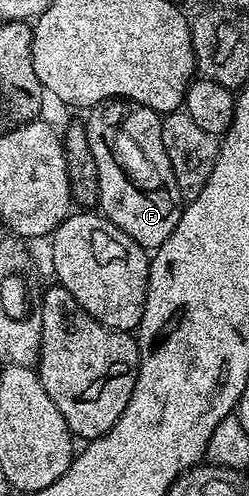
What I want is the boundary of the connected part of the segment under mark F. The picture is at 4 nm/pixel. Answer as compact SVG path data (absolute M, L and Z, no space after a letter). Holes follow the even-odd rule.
M92 117L84 120L88 134L88 146L92 146L92 158L96 158L96 174L98 175L98 204L101 215L111 220L116 227L124 230L128 238L132 238L141 248L156 250L176 230L176 222L180 222L184 201L182 196L144 196L144 190L138 192L138 184L132 188L124 182L118 172L118 164L114 162L114 150L110 142L102 142L102 130L94 128ZM136 190L136 196L134 196Z

